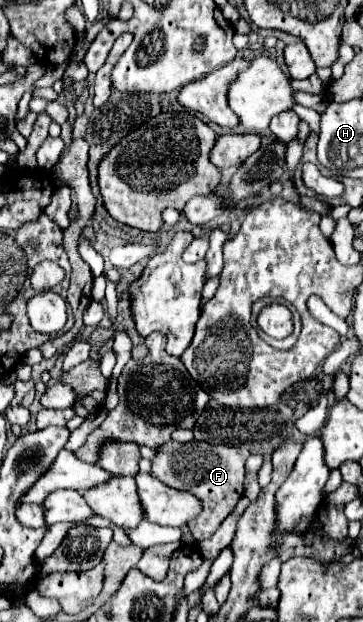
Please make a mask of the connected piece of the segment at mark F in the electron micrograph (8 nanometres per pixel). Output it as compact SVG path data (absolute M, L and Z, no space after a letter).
M170 441L156 451L156 457L152 461L152 475L172 489L192 493L202 503L198 519L192 519L188 523L196 541L210 539L220 523L232 513L238 499L244 495L244 463L248 455L250 453L246 447L210 445L206 441L190 441L186 445Z

